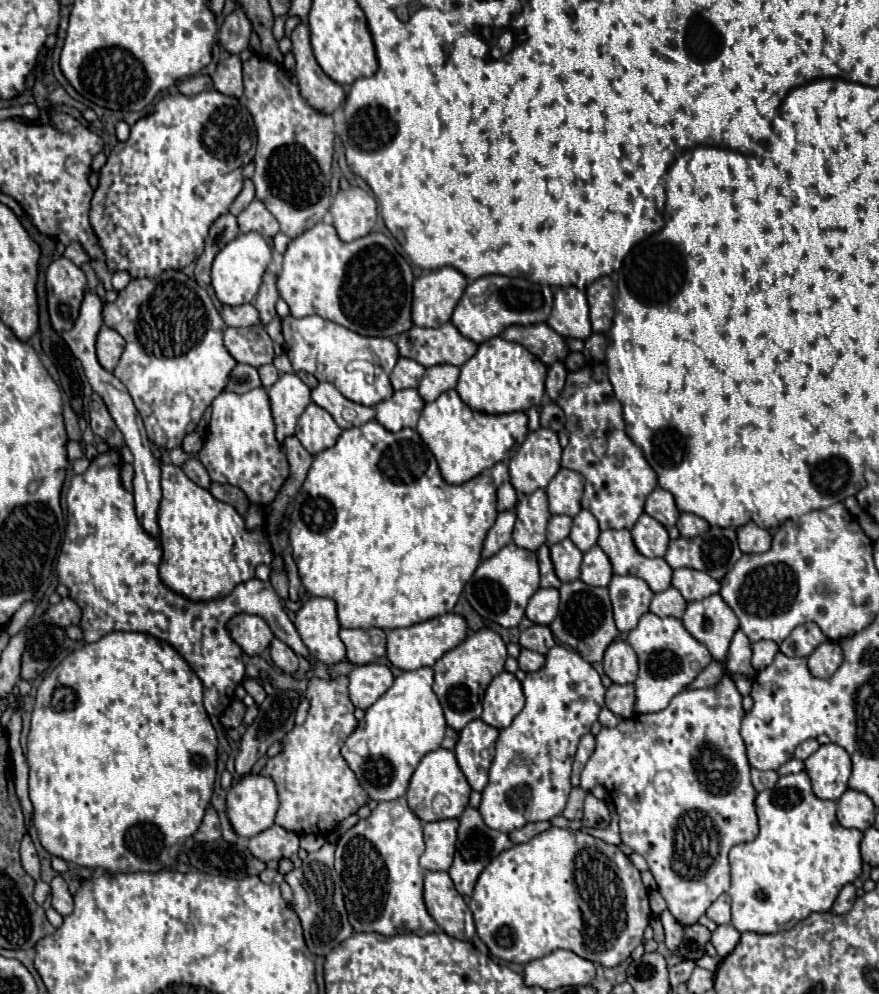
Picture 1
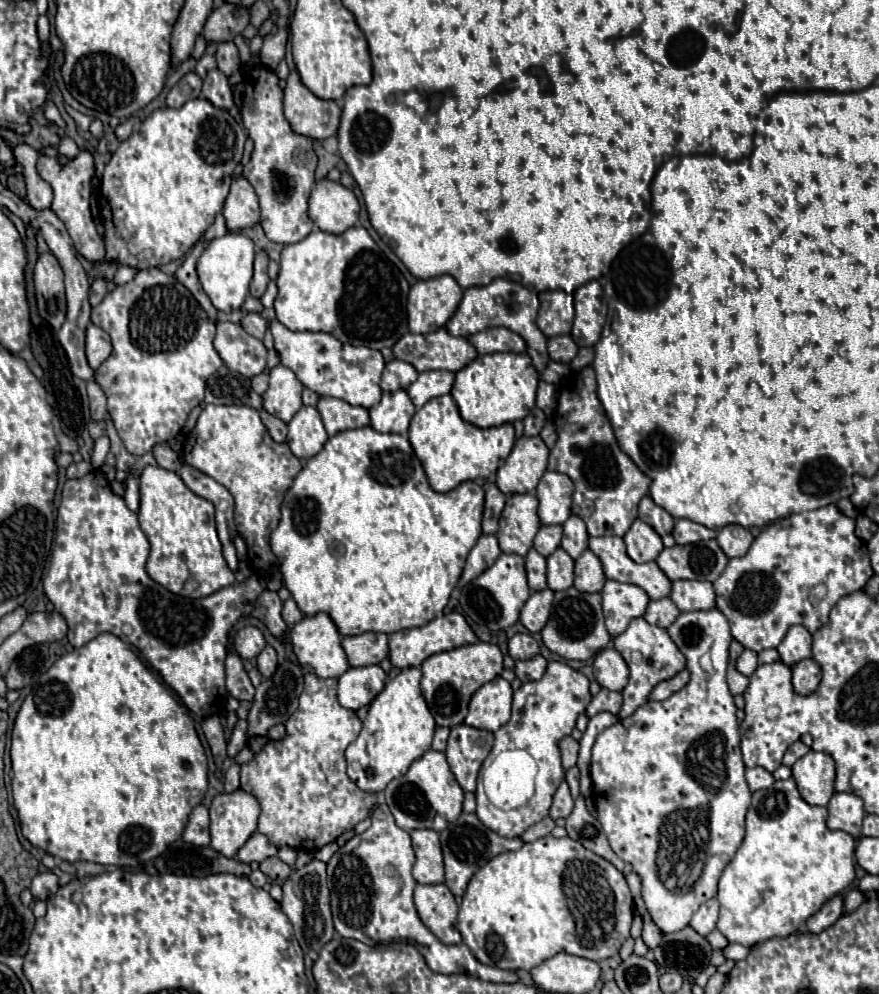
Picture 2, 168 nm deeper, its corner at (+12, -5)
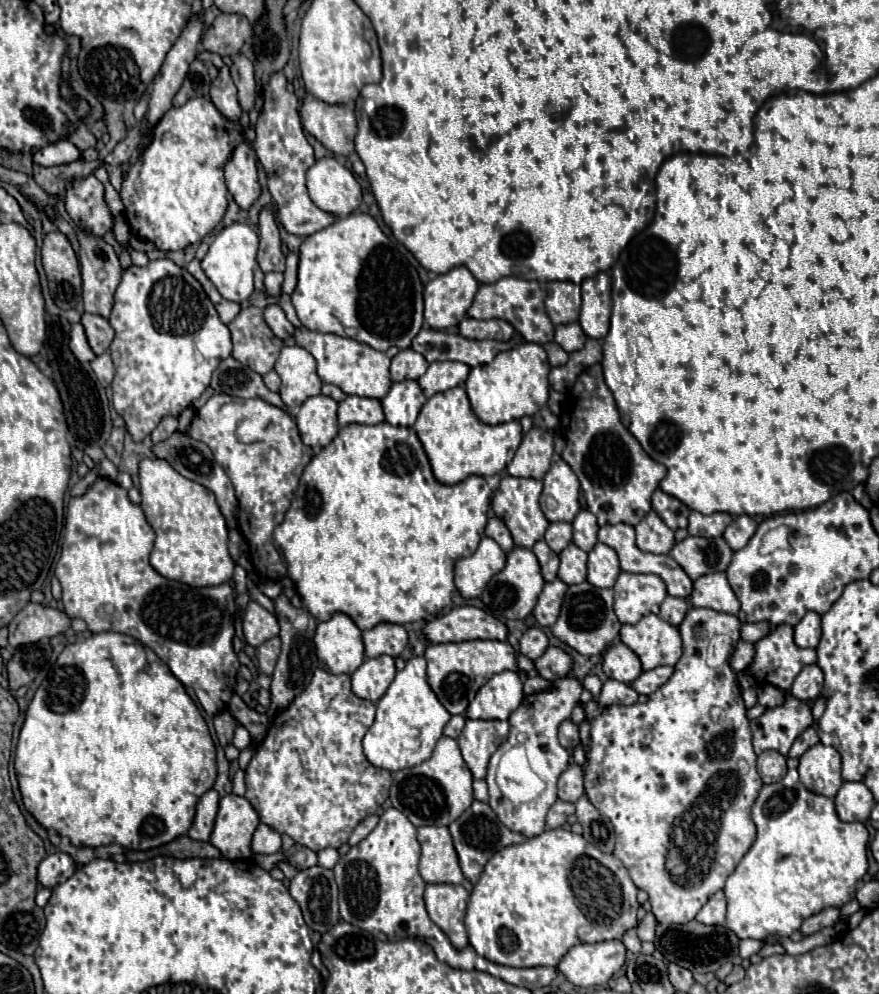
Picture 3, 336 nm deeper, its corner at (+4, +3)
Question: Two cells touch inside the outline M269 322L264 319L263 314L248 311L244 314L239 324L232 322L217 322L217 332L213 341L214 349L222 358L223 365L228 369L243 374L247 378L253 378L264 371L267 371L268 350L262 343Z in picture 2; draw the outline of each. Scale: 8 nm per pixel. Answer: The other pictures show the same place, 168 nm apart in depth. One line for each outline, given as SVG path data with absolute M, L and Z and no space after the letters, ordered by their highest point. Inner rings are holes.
M248 311L247 314L244 314L242 320L240 320L239 325L246 333L250 334L250 336L262 341L267 331L267 327L269 327L269 322L264 319L263 314Z
M217 322L214 349L228 369L253 378L267 371L268 350L258 338L253 338L237 323Z

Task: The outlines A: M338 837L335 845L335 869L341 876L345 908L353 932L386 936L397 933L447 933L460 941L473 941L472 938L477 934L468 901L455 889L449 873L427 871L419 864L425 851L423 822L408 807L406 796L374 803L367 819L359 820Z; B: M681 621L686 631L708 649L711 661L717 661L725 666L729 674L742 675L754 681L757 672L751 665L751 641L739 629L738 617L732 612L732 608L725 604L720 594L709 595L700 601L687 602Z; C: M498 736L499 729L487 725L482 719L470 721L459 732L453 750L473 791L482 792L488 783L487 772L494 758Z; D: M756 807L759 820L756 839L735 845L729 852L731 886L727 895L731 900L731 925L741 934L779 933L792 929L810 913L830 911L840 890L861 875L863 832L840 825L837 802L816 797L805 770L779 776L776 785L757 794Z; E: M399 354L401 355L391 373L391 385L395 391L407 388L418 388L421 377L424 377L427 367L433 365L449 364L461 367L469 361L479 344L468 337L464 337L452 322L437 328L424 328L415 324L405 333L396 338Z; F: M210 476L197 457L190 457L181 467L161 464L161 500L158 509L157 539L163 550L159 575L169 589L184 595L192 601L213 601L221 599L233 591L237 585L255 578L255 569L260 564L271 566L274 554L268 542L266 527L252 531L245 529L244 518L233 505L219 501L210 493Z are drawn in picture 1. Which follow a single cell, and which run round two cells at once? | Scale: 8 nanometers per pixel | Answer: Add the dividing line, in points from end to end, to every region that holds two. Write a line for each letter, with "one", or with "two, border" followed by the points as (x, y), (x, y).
A: two, border (427, 871), (422, 881), (423, 901), (427, 912), (443, 932)
B: two, border (738, 627), (731, 636), (726, 655), (726, 666)
C: one
D: one
E: two, border (400, 356), (416, 360), (425, 368)
F: two, border (181, 467), (192, 480), (203, 488), (208, 489)

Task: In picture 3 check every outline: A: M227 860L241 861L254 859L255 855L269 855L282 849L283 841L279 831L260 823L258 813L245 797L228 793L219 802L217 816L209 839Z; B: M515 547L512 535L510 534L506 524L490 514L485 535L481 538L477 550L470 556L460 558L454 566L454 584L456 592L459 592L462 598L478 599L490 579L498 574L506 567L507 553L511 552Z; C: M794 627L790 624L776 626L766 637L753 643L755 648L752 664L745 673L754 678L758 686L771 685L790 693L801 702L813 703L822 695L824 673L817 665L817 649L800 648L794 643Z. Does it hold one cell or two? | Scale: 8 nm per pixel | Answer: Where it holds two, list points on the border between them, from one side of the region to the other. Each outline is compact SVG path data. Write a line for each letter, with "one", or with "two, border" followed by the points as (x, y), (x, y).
A: two, border (261, 823), (253, 831), (251, 838), (250, 847), (254, 855)
B: two, border (485, 535), (491, 537), (506, 553)
C: two, border (816, 664), (805, 665), (800, 670), (791, 683), (789, 692)

